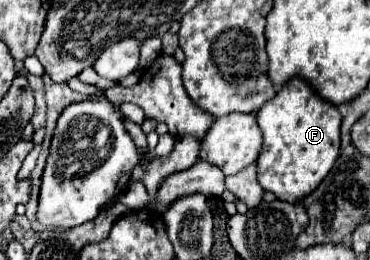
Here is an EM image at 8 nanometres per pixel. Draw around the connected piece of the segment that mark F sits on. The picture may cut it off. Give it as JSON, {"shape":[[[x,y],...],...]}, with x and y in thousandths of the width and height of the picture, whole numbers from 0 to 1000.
{"shape":[[[816,300],[778,308],[751,362],[697,423],[697,485],[714,515],[708,585],[697,600],[697,692],[757,769],[805,777],[838,746],[903,638],[919,592],[919,477],[914,415],[854,362]]]}

